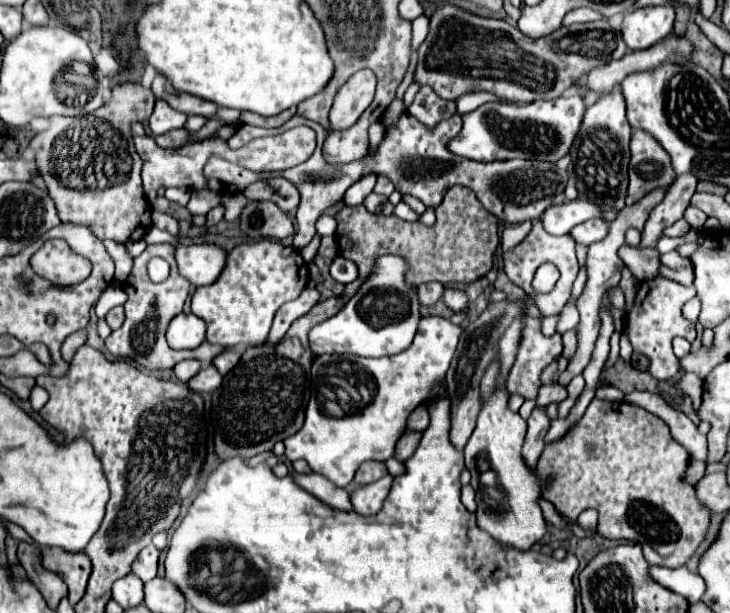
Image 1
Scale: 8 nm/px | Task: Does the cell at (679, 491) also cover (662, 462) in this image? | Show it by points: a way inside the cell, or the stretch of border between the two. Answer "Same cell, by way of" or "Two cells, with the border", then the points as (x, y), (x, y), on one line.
Same cell, by way of (673, 478)

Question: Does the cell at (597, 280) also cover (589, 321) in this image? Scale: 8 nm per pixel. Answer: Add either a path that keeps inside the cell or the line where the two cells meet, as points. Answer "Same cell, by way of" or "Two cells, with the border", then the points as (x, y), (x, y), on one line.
Same cell, by way of (590, 320)

